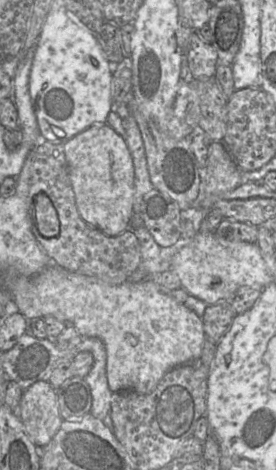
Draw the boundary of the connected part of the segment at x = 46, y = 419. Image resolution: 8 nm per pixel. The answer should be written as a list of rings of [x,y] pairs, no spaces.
[[[39,381],[23,392],[19,418],[37,448],[47,446],[61,427],[57,392],[48,381]]]

